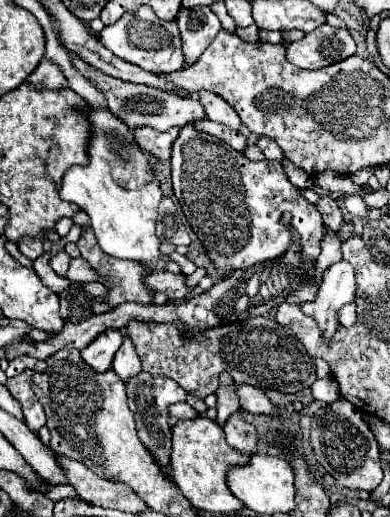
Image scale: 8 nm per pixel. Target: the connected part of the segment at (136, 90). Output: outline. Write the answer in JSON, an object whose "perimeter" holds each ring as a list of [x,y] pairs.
{"perimeter":[[[71,53],[71,61],[77,67],[77,71],[81,71],[93,83],[93,87],[97,87],[107,97],[107,107],[111,109],[111,113],[115,113],[131,129],[153,127],[157,131],[167,131],[171,127],[183,127],[183,125],[187,125],[191,121],[205,119],[205,109],[197,99],[179,97],[179,95],[173,95],[173,93],[167,93],[167,91],[161,91],[161,89],[155,89],[155,87],[125,83],[121,79],[103,75],[95,67],[89,67],[87,63],[83,63],[75,53]]]}

